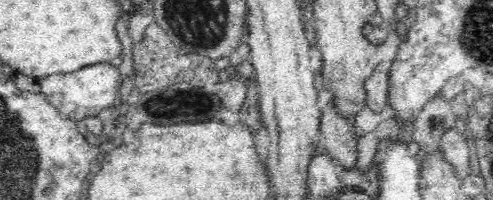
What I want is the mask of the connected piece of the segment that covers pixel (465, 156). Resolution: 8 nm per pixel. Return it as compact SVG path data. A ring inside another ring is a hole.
M453 127L442 136L441 143L443 157L452 166L453 172L462 183L467 181L471 172L471 162L466 137Z

